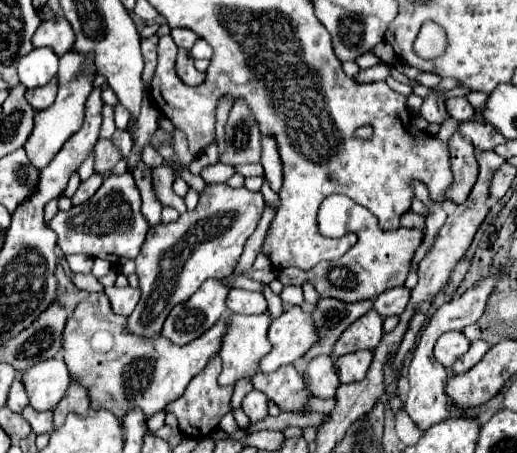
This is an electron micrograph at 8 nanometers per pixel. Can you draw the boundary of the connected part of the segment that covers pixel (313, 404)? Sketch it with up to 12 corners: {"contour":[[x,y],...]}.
{"contour":[[311,399],[305,411],[329,413],[333,399]]}

